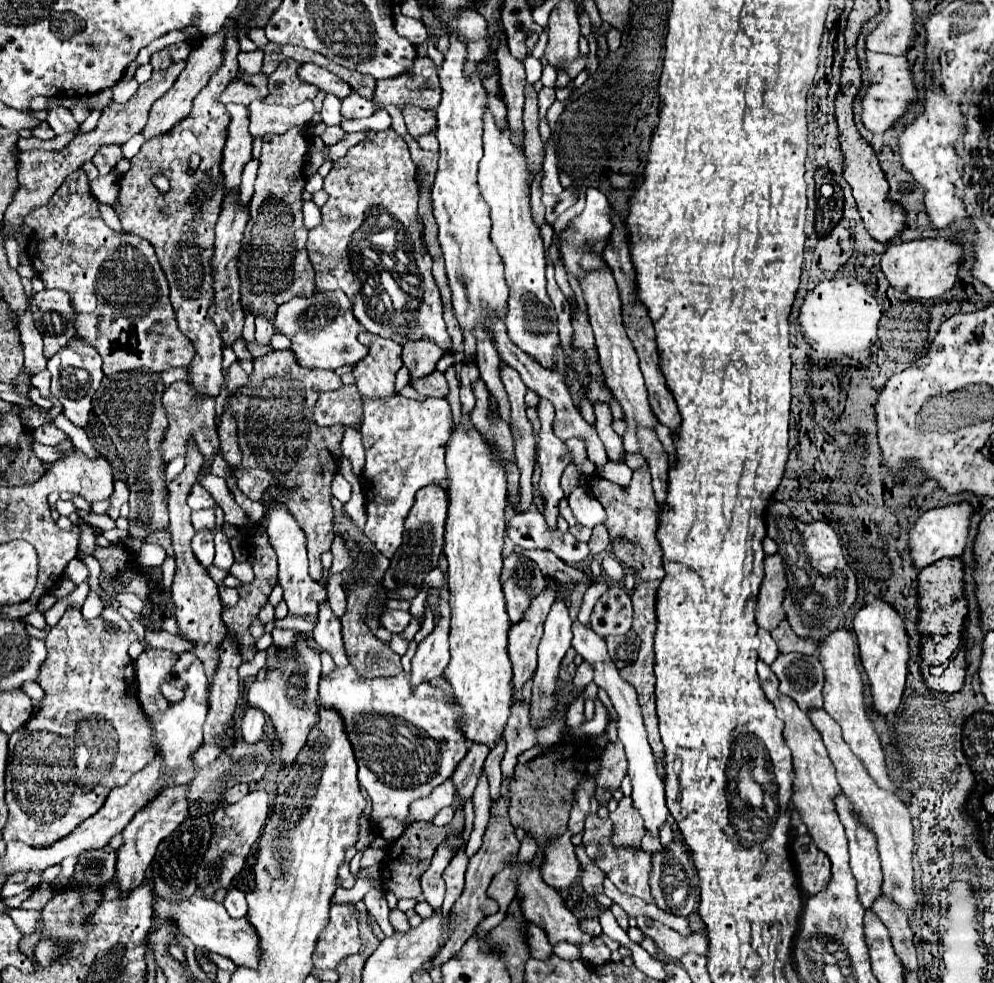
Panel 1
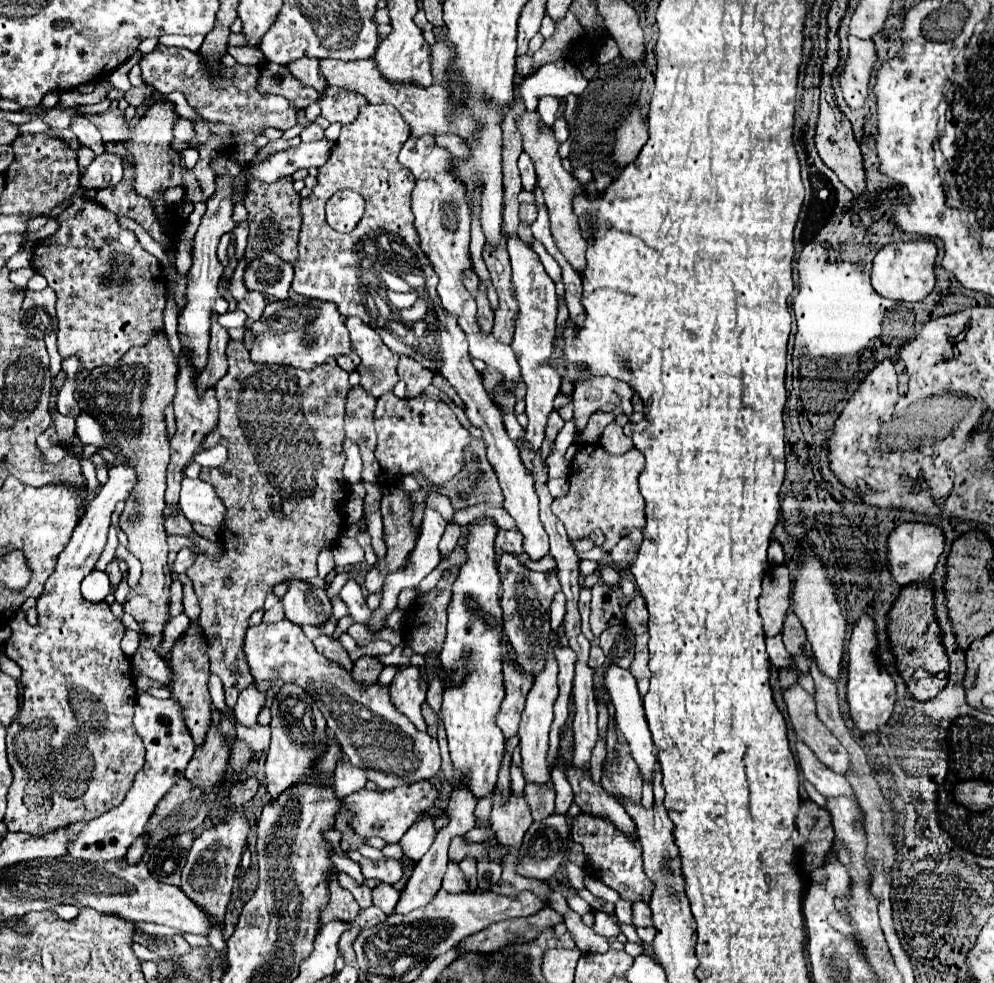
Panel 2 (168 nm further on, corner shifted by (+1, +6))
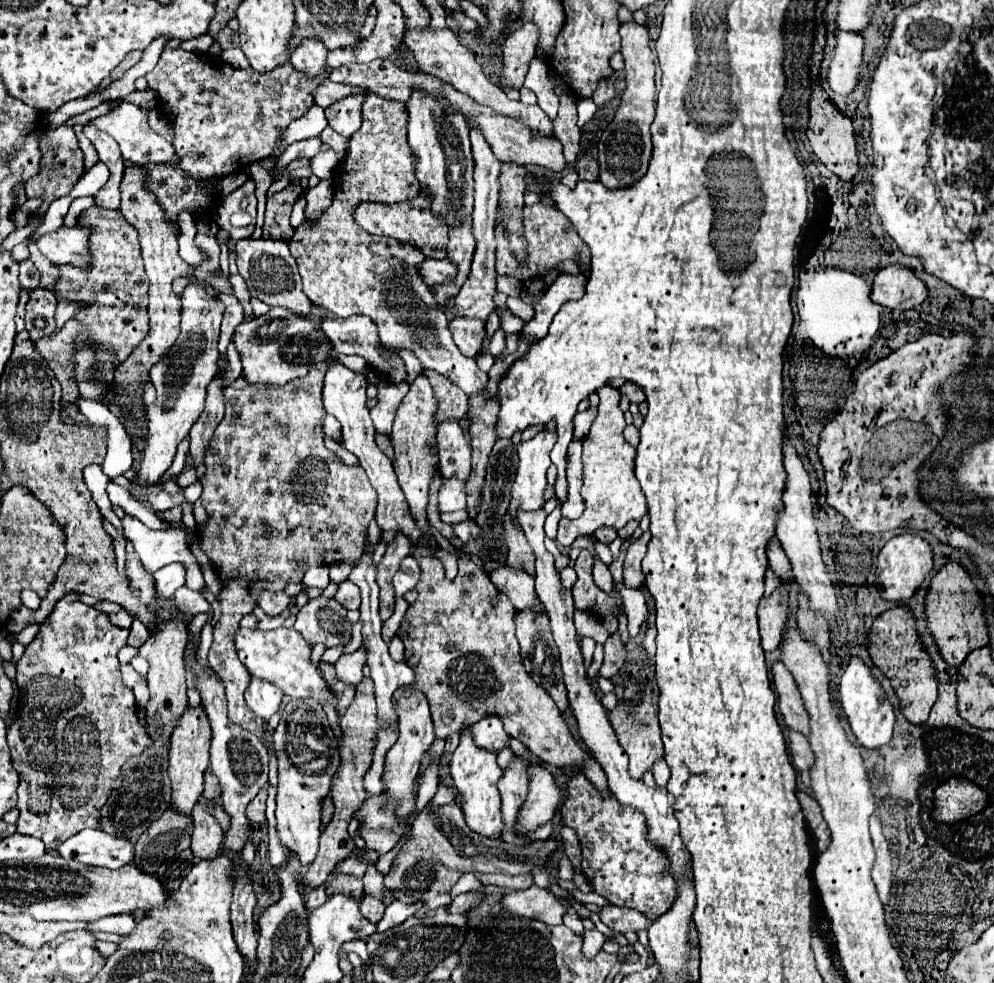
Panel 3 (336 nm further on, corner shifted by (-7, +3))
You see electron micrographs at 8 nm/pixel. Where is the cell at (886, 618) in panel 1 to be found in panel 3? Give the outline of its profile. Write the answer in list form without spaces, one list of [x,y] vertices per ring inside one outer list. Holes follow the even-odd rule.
[[[853,657],[849,661],[849,665],[841,677],[839,699],[841,699],[841,707],[845,711],[845,717],[849,721],[849,727],[851,727],[851,731],[853,731],[853,735],[861,747],[871,751],[871,749],[879,749],[891,741],[893,725],[895,725],[893,707],[887,701],[881,685],[875,683],[869,667],[865,667],[859,657]]]

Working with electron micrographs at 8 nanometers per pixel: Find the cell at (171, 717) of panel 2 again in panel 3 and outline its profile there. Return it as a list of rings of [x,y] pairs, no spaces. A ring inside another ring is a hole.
[[[83,829],[57,847],[63,859],[117,869],[133,861],[133,843],[97,829]]]

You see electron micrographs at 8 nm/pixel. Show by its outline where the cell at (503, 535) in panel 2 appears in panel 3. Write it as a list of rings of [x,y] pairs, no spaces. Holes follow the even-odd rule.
[[[461,521],[461,523],[457,523],[457,525],[451,525],[453,527],[453,533],[463,541],[463,543],[467,543],[469,539],[473,539],[477,533],[479,533],[479,527],[473,523],[473,521]]]

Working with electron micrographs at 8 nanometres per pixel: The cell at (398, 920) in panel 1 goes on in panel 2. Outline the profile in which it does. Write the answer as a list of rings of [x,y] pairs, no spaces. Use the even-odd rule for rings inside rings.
[[[379,884],[377,888],[373,888],[373,904],[379,906],[387,916],[395,912],[399,902],[399,892],[389,886],[389,884]]]

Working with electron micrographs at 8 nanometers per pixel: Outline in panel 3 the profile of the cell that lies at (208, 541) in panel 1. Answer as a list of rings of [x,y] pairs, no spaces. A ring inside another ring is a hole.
[[[181,563],[165,565],[153,573],[155,579],[155,597],[173,597],[173,593],[185,585],[185,567]]]

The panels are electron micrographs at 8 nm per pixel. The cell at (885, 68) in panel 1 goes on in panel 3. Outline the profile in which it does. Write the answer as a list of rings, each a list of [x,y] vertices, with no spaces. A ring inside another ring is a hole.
[[[835,29],[837,47],[833,51],[833,61],[829,65],[827,81],[829,87],[839,95],[849,95],[859,77],[861,53],[863,53],[863,37],[855,31]]]

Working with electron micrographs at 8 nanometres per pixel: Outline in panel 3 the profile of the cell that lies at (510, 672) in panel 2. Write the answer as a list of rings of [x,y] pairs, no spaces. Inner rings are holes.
[[[497,715],[483,717],[479,723],[469,727],[475,743],[487,751],[499,751],[507,747],[507,733],[503,731],[503,721]]]

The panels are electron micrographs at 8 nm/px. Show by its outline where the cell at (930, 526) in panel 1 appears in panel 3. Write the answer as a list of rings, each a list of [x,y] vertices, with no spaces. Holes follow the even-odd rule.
[[[897,535],[891,541],[887,541],[887,545],[881,549],[879,557],[877,557],[877,587],[879,593],[885,601],[909,601],[913,597],[913,593],[921,587],[921,583],[925,581],[925,577],[929,575],[929,571],[933,569],[933,553],[931,547],[917,535]]]

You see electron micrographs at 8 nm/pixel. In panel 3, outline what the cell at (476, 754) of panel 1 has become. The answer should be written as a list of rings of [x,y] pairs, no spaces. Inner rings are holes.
[[[393,901],[391,905],[387,905],[383,919],[377,923],[377,933],[385,933],[387,929],[401,925],[405,919],[409,919],[417,909],[421,909],[423,903],[401,903],[401,901]]]

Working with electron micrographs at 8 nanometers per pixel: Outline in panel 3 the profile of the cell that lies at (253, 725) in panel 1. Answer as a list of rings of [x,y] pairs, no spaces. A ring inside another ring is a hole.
[[[251,677],[251,683],[245,691],[245,701],[253,713],[261,715],[263,719],[269,719],[273,713],[277,713],[281,699],[283,699],[283,693],[279,691],[279,687],[263,679]]]

